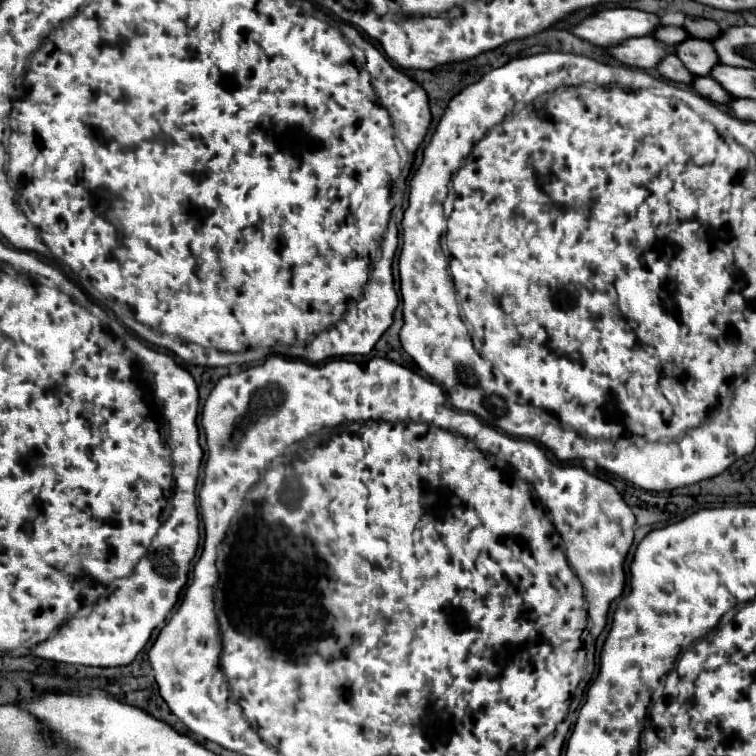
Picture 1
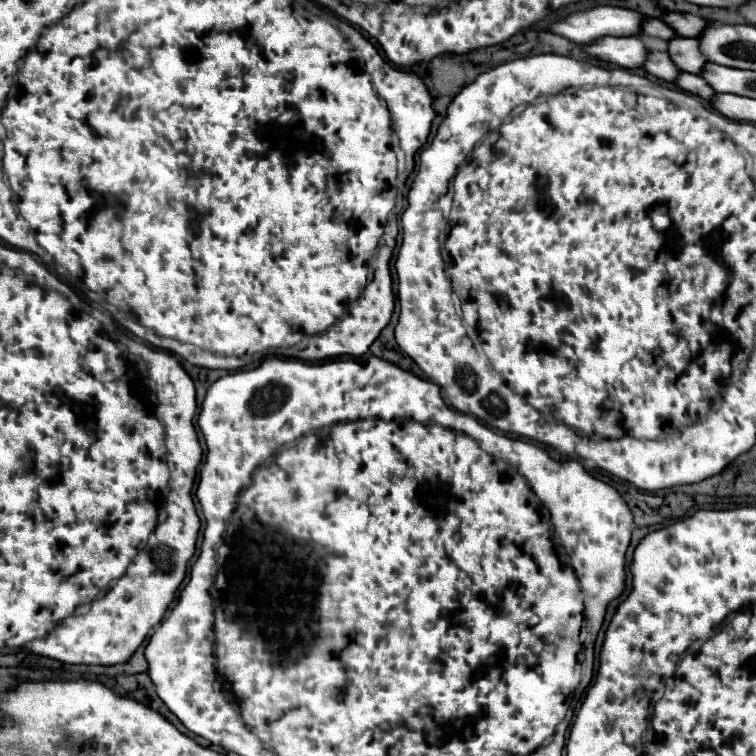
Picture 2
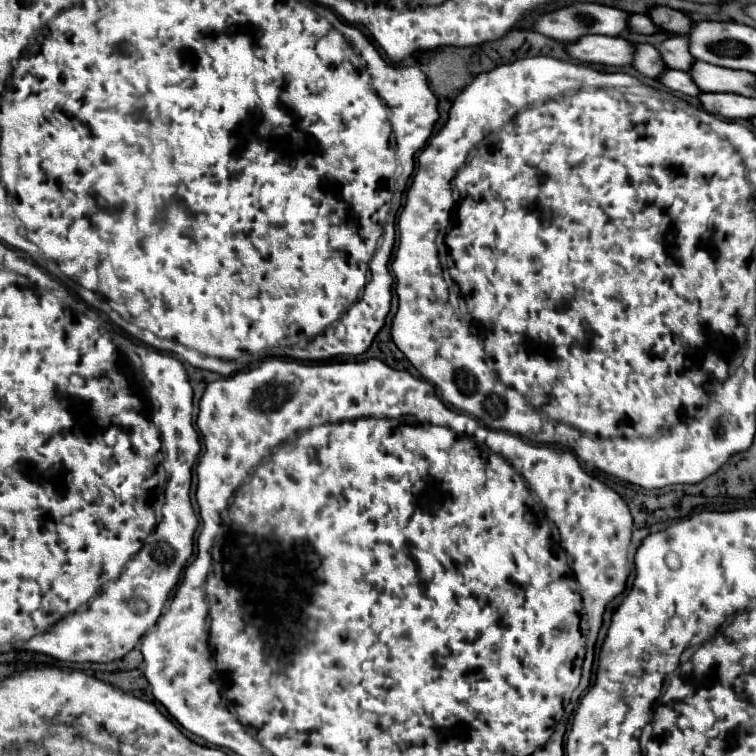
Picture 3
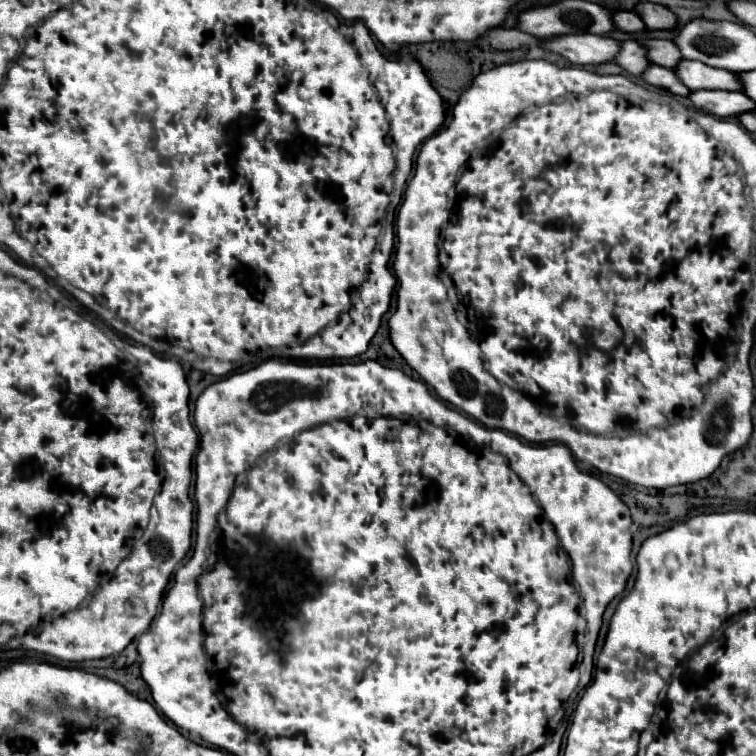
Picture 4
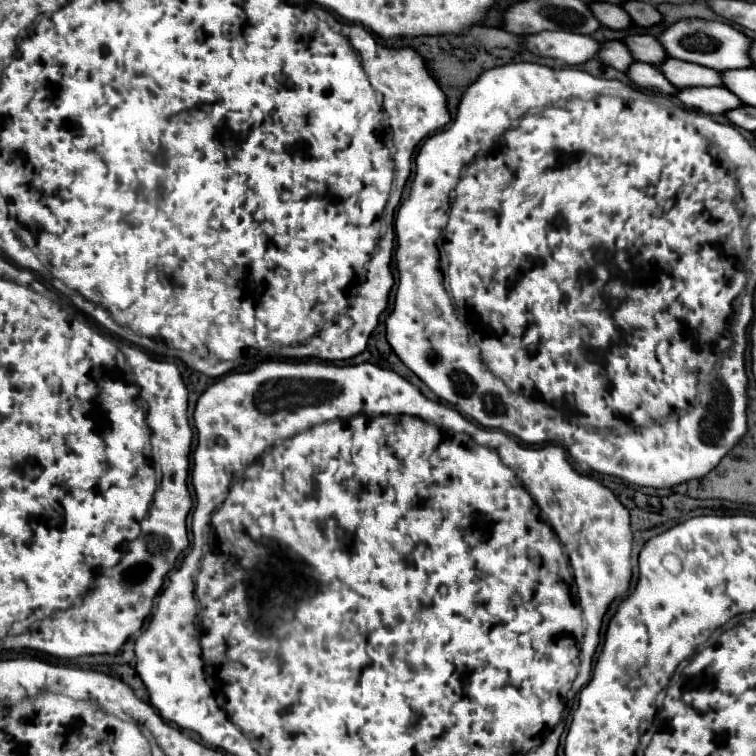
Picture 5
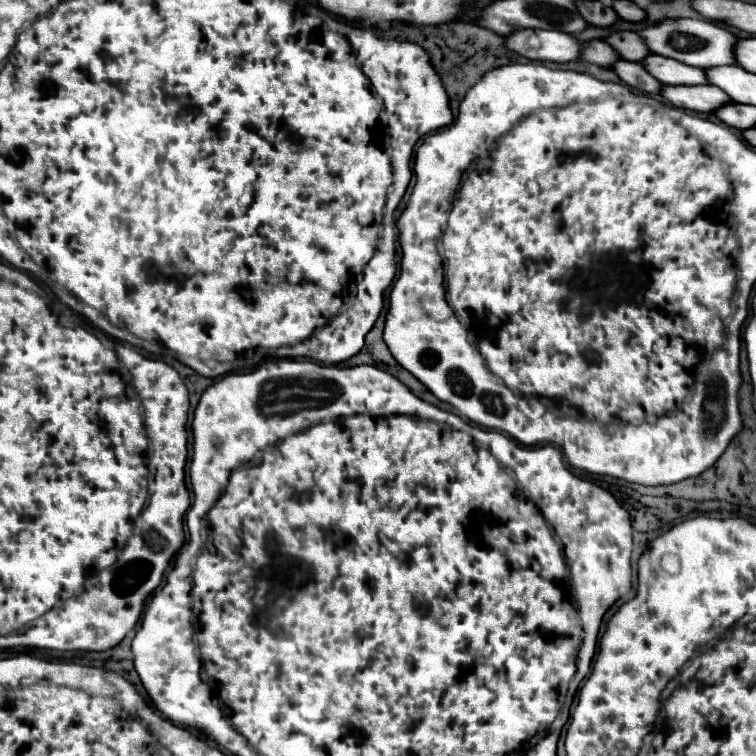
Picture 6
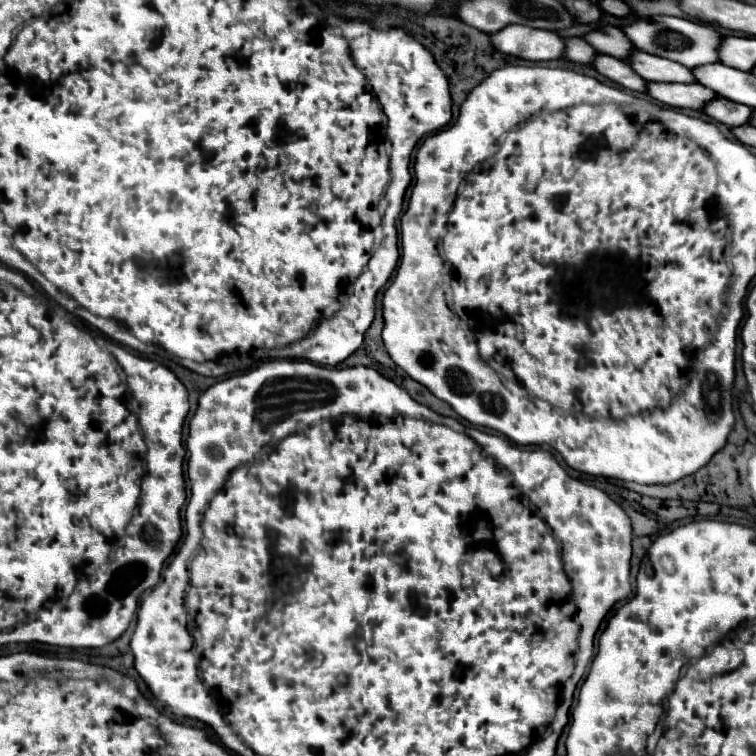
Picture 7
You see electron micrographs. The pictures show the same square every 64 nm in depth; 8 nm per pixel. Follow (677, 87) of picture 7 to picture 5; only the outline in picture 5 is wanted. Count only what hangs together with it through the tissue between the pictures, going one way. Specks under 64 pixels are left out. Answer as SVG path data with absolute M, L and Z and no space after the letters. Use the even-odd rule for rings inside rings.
M682 88L678 92L680 102L686 108L704 112L704 114L726 114L734 108L742 106L742 100L738 100L738 96L734 96L732 92L728 92L728 88Z

